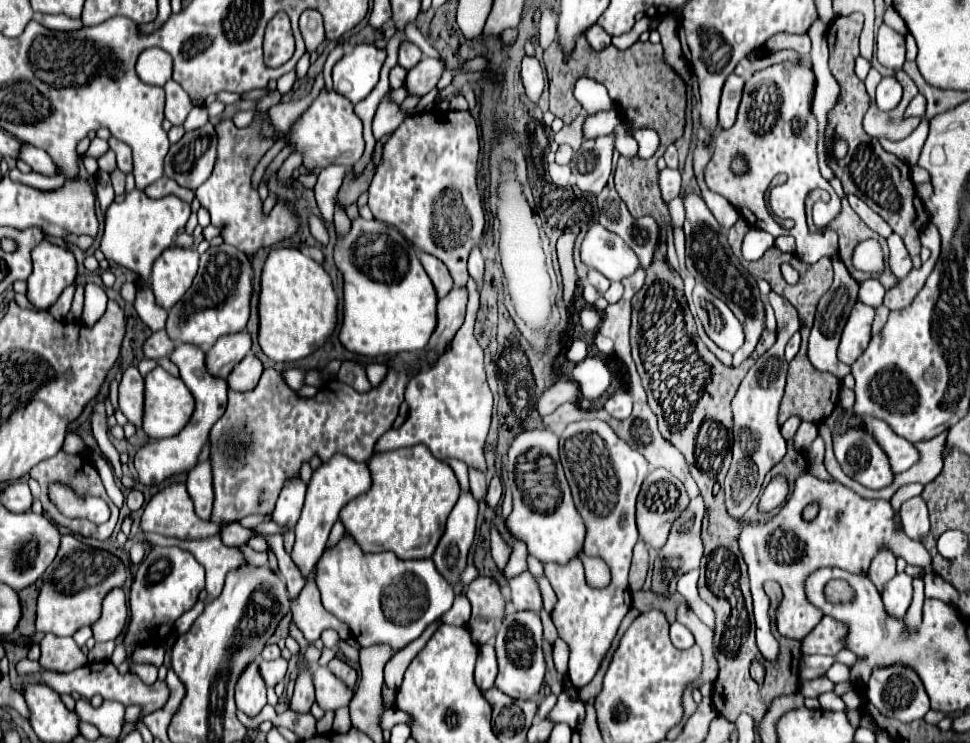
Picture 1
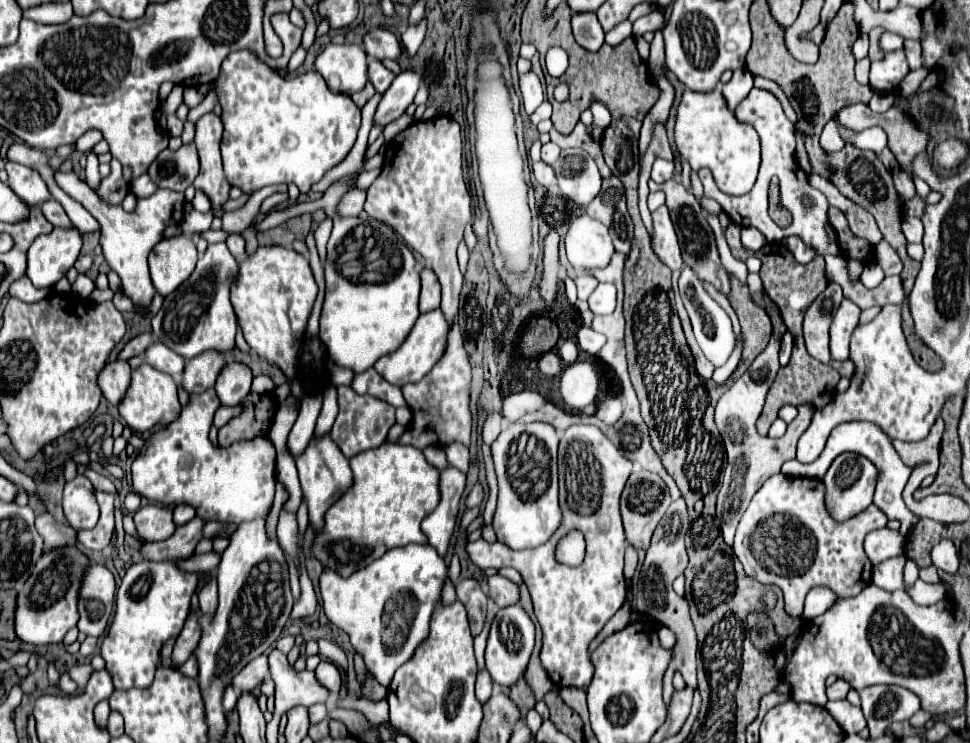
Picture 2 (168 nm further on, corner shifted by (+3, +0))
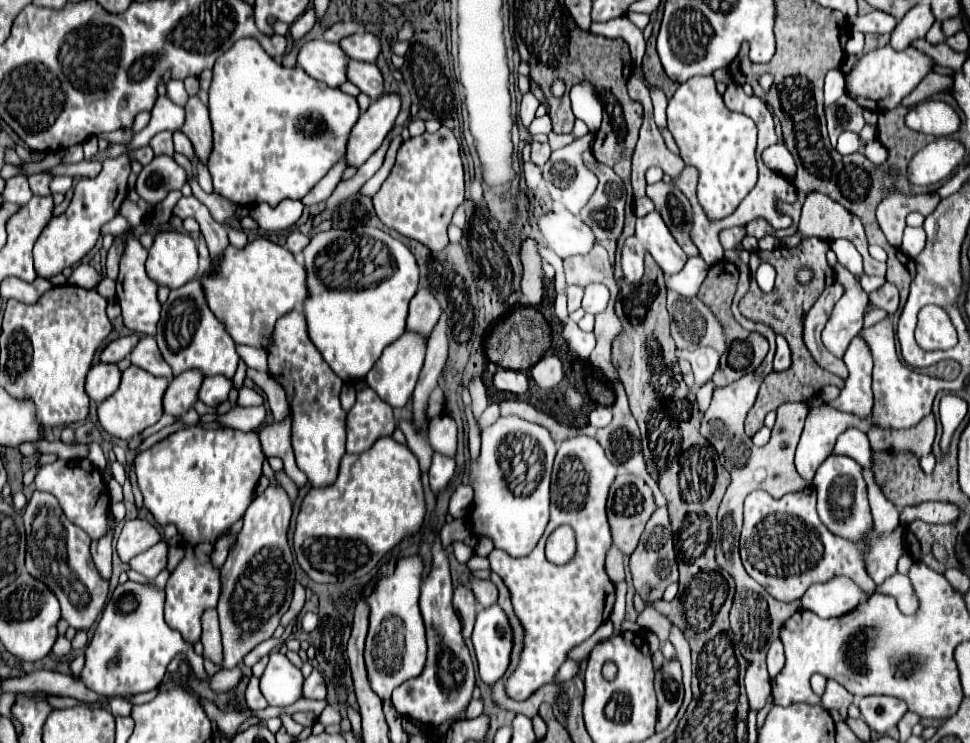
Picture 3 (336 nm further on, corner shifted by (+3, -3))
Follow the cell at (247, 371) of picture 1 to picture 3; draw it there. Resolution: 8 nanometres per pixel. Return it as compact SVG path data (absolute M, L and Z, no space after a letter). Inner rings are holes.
M206 377L200 385L198 401L202 401L208 407L218 407L222 401L228 399L232 387L232 381L228 381L226 377Z

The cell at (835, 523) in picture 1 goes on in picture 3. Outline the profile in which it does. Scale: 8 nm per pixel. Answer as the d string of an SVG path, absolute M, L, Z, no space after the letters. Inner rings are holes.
M812 487L782 499L754 491L744 501L744 529L740 537L744 569L778 601L800 599L810 585L836 575L848 575L862 591L874 593L874 581L866 573L862 551L858 545L832 535L824 527L816 513L816 491Z

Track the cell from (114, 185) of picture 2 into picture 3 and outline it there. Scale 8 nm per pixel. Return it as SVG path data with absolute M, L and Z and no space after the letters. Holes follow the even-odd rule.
M120 155L118 159L106 159L98 177L80 179L74 187L74 197L68 209L54 215L44 227L42 235L34 245L34 267L38 277L52 277L62 273L62 269L78 263L98 241L100 229L118 215L122 201L126 199L126 181L130 175L130 157Z

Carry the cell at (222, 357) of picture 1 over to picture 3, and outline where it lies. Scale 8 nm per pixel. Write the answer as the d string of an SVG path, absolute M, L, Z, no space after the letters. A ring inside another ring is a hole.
M196 371L180 373L178 377L174 377L162 399L164 413L174 415L174 417L186 415L188 409L196 403L196 393L200 389L202 379L204 377L200 377L200 373L196 373Z

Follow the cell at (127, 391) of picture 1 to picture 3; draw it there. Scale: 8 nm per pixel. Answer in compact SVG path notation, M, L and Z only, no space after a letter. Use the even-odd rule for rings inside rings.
M96 363L86 377L86 393L92 401L102 403L120 385L122 371L112 363Z

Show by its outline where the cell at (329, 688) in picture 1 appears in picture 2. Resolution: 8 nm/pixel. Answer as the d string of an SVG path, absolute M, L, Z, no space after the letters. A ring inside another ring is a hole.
M272 650L268 654L270 660L270 676L276 684L276 708L274 716L282 716L294 706L314 706L324 704L330 696L330 690L324 690L320 682L316 682L316 674L302 670L294 672L288 664L286 654L280 650Z

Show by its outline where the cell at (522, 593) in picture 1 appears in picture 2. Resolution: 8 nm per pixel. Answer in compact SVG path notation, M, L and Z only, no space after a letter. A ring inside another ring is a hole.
M494 574L488 578L488 586L490 586L490 598L500 606L512 606L520 602L520 586L512 580L508 580L506 576Z

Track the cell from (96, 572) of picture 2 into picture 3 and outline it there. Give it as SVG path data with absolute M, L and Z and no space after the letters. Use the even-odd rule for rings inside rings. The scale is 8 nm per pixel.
M34 491L24 507L24 527L26 527L26 569L38 581L44 581L56 599L60 601L62 619L74 629L90 629L104 609L108 595L108 581L100 577L90 557L92 539L72 521L64 517L56 497L52 493Z

